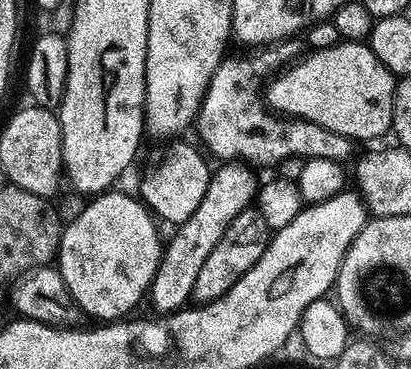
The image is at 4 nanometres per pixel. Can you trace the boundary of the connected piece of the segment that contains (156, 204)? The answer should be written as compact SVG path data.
M184 139L173 140L173 145L161 155L160 162L141 179L140 193L138 192L139 200L161 222L169 221L172 227L178 227L183 221L190 219L194 211L198 211L198 203L202 203L206 195L210 176L210 168L204 162L205 154L200 154L194 146L180 140Z

